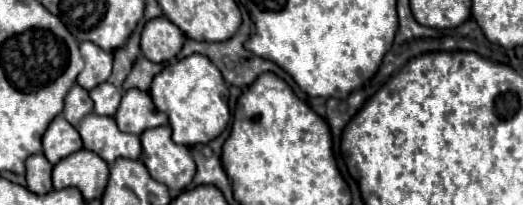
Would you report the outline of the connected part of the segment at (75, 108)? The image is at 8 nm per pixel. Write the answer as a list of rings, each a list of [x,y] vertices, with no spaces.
[[[73,86],[69,90],[69,94],[65,96],[65,106],[63,106],[63,118],[71,124],[71,126],[77,126],[77,122],[85,116],[85,114],[91,114],[93,112],[93,102],[89,98],[89,92],[83,90],[81,86]]]

